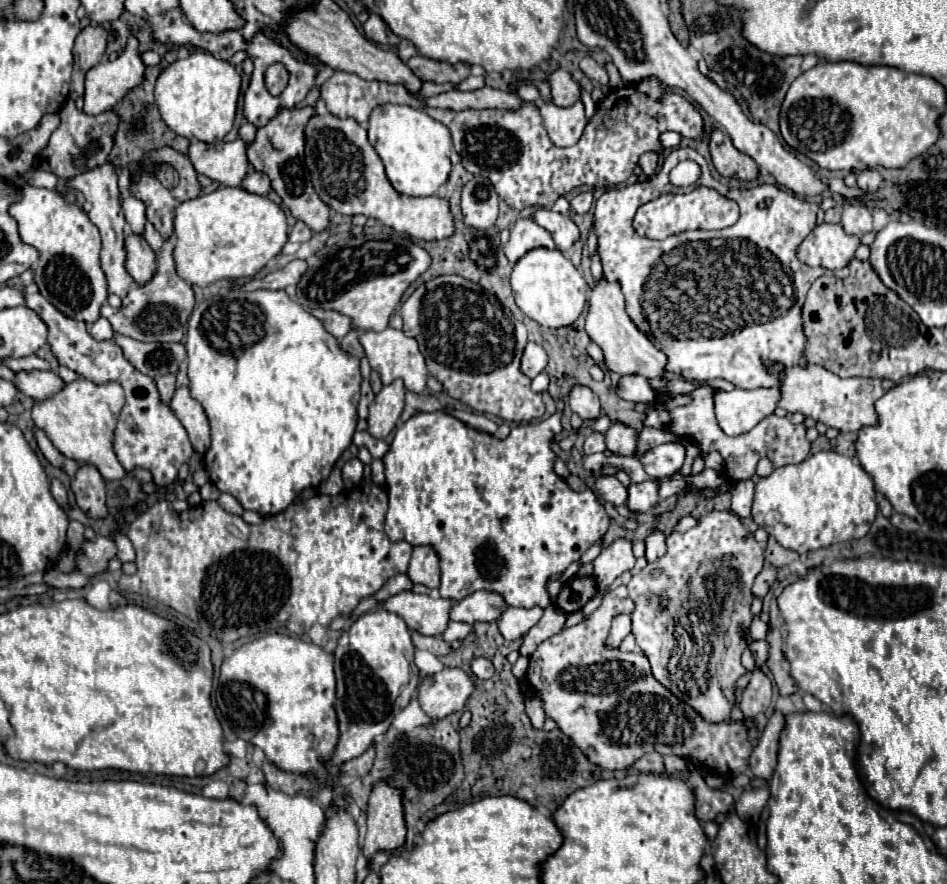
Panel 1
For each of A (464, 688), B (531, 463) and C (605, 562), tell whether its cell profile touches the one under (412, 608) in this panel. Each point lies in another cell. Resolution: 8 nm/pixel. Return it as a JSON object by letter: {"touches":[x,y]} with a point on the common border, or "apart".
{"A":"apart","B":{"touches":[445,598]},"C":"apart"}

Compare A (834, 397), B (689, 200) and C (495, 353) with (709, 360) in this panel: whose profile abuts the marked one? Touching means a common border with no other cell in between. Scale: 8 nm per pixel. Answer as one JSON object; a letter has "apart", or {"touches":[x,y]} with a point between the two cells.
{"A":{"touches":[778,362]},"B":{"touches":[685,230]},"C":"apart"}

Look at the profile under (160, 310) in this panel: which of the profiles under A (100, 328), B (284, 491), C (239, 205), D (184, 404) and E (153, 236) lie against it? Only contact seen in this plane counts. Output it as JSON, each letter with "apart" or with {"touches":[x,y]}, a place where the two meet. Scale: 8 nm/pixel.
{"A":{"touches":[108,322]},"B":{"touches":[188,320]},"C":{"touches":[176,269]},"D":"apart","E":{"touches":[160,245]}}

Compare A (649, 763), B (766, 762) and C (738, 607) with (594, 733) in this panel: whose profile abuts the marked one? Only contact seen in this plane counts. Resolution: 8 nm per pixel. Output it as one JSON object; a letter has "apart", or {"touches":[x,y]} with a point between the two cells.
{"A":{"touches":[647,753]},"B":{"touches":[750,755]},"C":{"touches":[677,696]}}

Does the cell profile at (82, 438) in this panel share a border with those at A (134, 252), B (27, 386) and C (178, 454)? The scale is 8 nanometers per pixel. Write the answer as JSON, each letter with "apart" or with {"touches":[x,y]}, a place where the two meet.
{"A":"apart","B":{"touches":[51,396]},"C":{"touches":[118,417]}}

